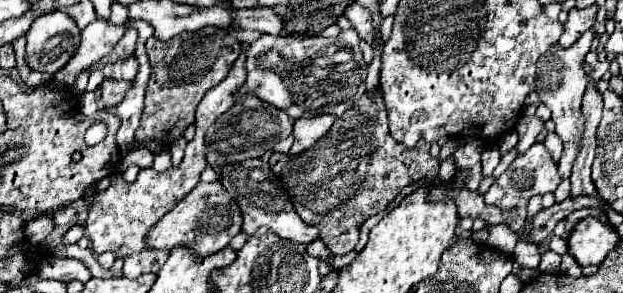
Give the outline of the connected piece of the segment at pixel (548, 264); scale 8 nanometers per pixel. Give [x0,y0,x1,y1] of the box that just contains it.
[538,254,560,272]

